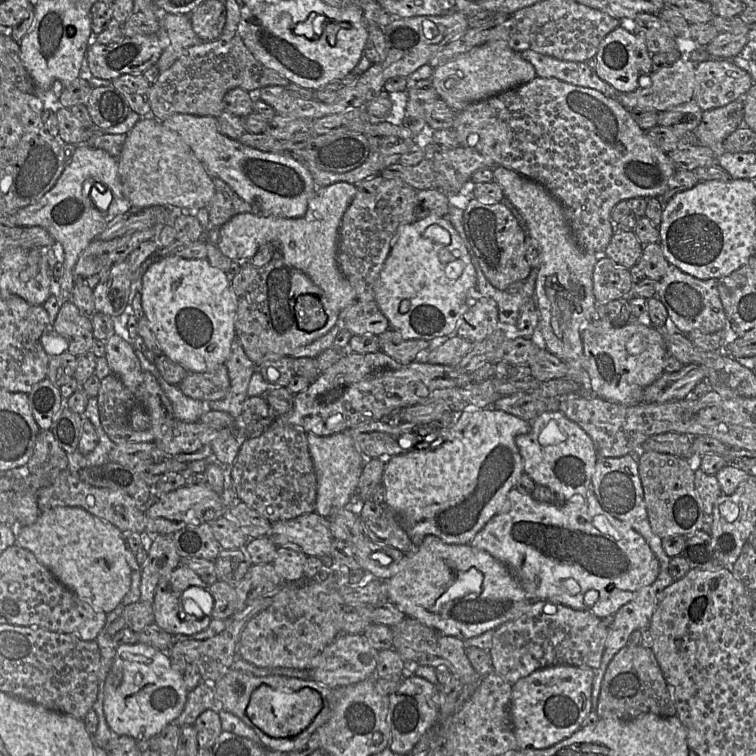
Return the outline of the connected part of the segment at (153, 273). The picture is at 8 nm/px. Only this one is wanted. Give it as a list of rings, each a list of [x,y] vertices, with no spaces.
[[[177,256],[163,258],[145,271],[142,277],[142,308],[163,355],[181,365],[188,372],[211,371],[225,364],[236,338],[235,318],[237,300],[231,280],[222,270],[205,259],[184,259]]]

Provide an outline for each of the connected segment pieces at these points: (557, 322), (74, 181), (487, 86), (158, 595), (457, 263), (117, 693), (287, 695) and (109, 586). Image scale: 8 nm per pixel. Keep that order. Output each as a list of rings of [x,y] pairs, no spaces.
[[[502,166],[493,168],[493,176],[504,197],[519,211],[530,237],[538,243],[541,251],[535,297],[545,349],[567,364],[565,379],[579,385],[583,393],[588,393],[591,385],[585,370],[581,332],[582,327],[597,315],[592,276],[598,256],[585,253],[578,247],[562,205],[542,185]]]
[[[87,144],[76,147],[71,161],[65,166],[56,184],[36,203],[18,210],[14,220],[19,227],[40,226],[46,229],[55,241],[59,242],[65,253],[64,273],[59,280],[60,293],[64,301],[71,300],[76,284],[75,265],[81,253],[89,244],[98,239],[108,223],[114,219],[108,210],[102,211],[94,204],[90,193],[94,188],[100,191],[104,187],[112,193],[113,198],[125,198],[119,174],[118,158],[111,156],[102,149],[93,148]]]
[[[503,41],[489,42],[476,47],[469,52],[461,54],[434,68],[431,77],[439,98],[456,112],[465,109],[470,104],[528,83],[534,78],[536,78],[536,73],[533,65],[524,60],[519,53],[510,49]]]
[[[179,565],[158,582],[153,601],[154,622],[171,635],[194,635],[205,630],[214,606],[209,586],[193,570]]]
[[[429,215],[398,230],[376,281],[374,300],[388,319],[390,329],[398,332],[404,340],[431,341],[450,334],[458,327],[467,307],[468,293],[475,285],[476,272],[461,237],[446,217]]]
[[[143,643],[122,644],[117,647],[105,682],[103,708],[107,724],[116,735],[150,739],[182,713],[188,693],[183,674],[172,667],[167,652]]]
[[[262,685],[251,694],[247,715],[265,734],[274,738],[284,738],[297,735],[301,729],[310,725],[322,706],[322,698],[316,690],[284,691]]]
[[[61,506],[42,512],[29,526],[17,525],[16,530],[16,544],[31,551],[61,584],[95,609],[108,614],[122,603],[129,592],[131,569],[126,560],[124,534],[110,522],[80,507]]]

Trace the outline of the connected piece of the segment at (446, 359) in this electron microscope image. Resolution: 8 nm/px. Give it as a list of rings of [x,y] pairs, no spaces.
[[[455,337],[434,349],[429,347],[427,350],[420,352],[415,360],[432,364],[456,366],[474,345],[475,343],[464,338]]]

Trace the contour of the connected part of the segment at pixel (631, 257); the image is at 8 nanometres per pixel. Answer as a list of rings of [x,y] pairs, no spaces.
[[[615,231],[604,253],[616,264],[630,269],[640,260],[643,248],[634,231]]]

